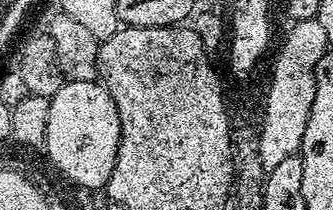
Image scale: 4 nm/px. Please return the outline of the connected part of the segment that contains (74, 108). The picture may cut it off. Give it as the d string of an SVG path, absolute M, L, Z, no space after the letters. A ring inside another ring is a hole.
M65 80L58 92L50 98L50 123L46 123L43 148L48 149L47 160L54 165L60 161L74 183L99 185L104 189L114 171L120 146L120 120L114 99L104 90L99 80Z

